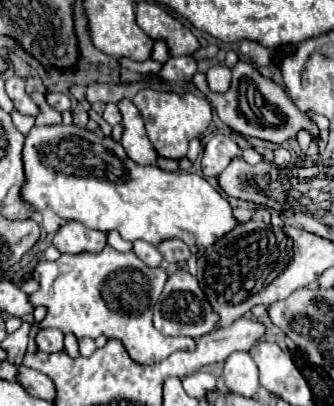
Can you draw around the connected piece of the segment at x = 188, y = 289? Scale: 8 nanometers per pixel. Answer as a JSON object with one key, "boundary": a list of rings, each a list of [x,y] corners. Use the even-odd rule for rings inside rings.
{"boundary":[[[185,269],[175,271],[167,279],[167,285],[165,285],[157,305],[155,305],[155,317],[153,317],[155,327],[167,337],[169,335],[171,337],[183,335],[183,337],[197,339],[197,337],[203,337],[203,335],[215,331],[217,329],[217,321],[219,321],[219,315],[215,315],[215,311],[211,311],[211,305],[207,303],[207,297],[205,297],[203,289],[199,287],[197,279]]]}

